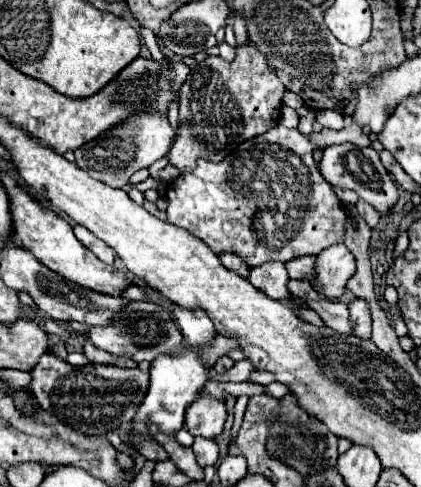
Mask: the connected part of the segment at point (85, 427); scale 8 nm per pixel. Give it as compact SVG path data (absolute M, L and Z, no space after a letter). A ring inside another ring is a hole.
M49 352L41 356L31 376L33 382L29 390L39 400L43 410L51 412L73 430L93 436L105 436L109 430L117 430L123 422L131 422L149 388L149 374L139 368L129 370L103 364L75 368Z

